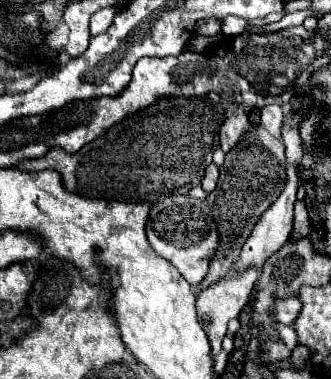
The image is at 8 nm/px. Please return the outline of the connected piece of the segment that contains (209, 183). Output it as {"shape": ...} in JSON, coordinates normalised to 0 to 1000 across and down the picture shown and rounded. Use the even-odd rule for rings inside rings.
{"shape":[[[631,435],[625,451],[619,451],[619,467],[613,467],[613,478],[607,478],[607,493],[631,509],[631,504],[650,499],[656,472],[662,472],[662,446],[656,446],[656,435]]]}

